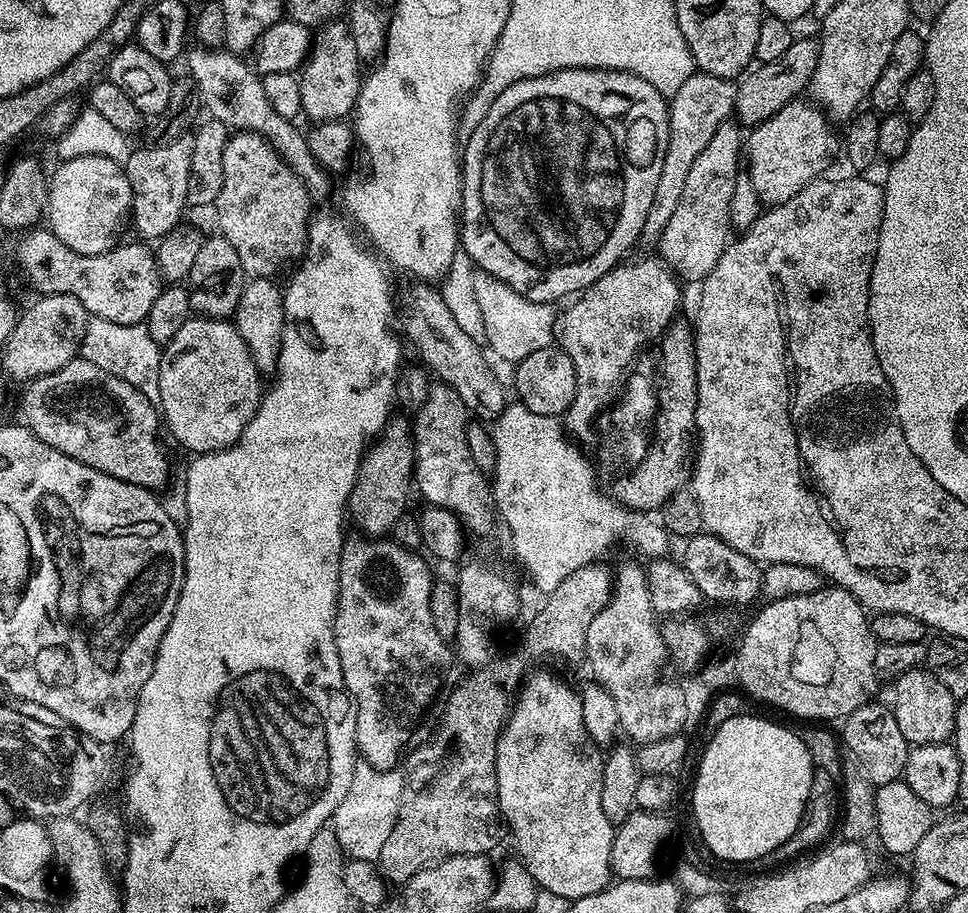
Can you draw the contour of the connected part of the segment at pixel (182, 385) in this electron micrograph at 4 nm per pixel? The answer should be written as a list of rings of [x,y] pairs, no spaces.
[[[189,318],[162,348],[158,408],[162,413],[163,423],[167,431],[168,428],[172,431],[173,438],[182,447],[189,448],[192,454],[219,452],[222,448],[230,448],[240,439],[244,427],[256,415],[262,395],[260,381],[262,375],[255,366],[251,350],[231,319]]]

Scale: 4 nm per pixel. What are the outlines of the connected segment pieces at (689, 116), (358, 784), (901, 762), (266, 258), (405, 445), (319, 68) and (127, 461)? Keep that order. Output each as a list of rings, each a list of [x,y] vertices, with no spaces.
[[[699,70],[693,71],[682,86],[678,86],[671,93],[668,105],[668,121],[670,122],[670,138],[666,146],[666,158],[662,162],[662,174],[658,174],[658,186],[654,190],[654,202],[650,206],[650,214],[644,223],[643,235],[658,238],[664,233],[666,222],[670,222],[670,214],[674,214],[674,206],[678,206],[678,198],[682,198],[682,189],[686,187],[686,174],[690,174],[690,166],[706,150],[710,138],[714,138],[714,130],[722,126],[724,120],[729,119],[736,110],[736,84],[732,80],[723,80],[717,76],[711,76]]]
[[[363,760],[357,761],[350,787],[339,803],[332,819],[337,842],[344,854],[353,861],[379,861],[381,850],[392,828],[397,824],[399,797],[402,791],[403,773],[397,769],[380,771]]]
[[[869,702],[862,705],[858,710],[854,710],[848,716],[843,717],[844,724],[844,740],[842,736],[842,744],[848,747],[851,763],[855,764],[862,774],[866,774],[866,778],[871,784],[877,786],[886,782],[894,782],[901,779],[906,766],[906,758],[908,757],[909,742],[902,734],[902,730],[898,726],[898,718],[894,718],[891,707],[887,703],[876,704],[877,702]]]
[[[249,131],[229,135],[222,154],[222,188],[214,211],[220,219],[219,235],[234,246],[249,277],[275,277],[275,272],[282,271],[292,259],[303,257],[310,219],[308,204],[308,189],[270,140]]]
[[[399,414],[389,417],[379,438],[365,451],[360,460],[355,485],[348,499],[348,512],[353,520],[372,538],[383,537],[401,518],[414,478],[416,463],[416,445],[413,423]]]
[[[328,22],[320,30],[316,40],[314,36],[311,41],[310,55],[298,72],[302,90],[302,112],[312,122],[342,120],[355,109],[356,99],[360,96],[362,61],[355,50],[347,23]]]
[[[75,358],[54,373],[31,381],[24,392],[23,423],[42,442],[54,450],[82,462],[99,472],[149,490],[160,490],[168,480],[168,460],[160,449],[162,420],[157,409],[130,382],[94,366],[94,362]]]

